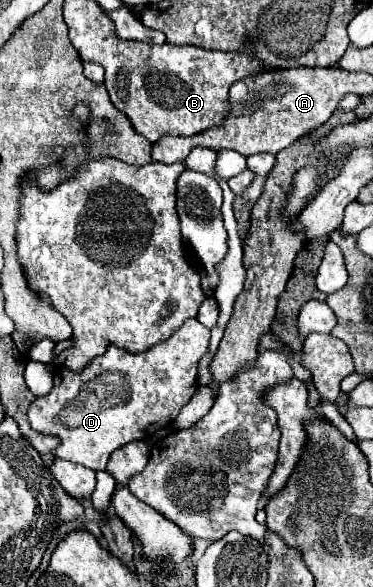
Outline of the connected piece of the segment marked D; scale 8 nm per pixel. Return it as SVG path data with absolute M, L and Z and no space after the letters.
M189 318L169 340L149 348L147 352L131 354L109 346L109 350L101 358L93 360L81 374L53 368L53 390L47 396L35 398L29 408L31 428L61 438L61 446L55 450L57 458L87 466L91 470L105 470L109 456L117 448L141 438L149 440L157 430L169 426L177 418L179 410L193 398L199 390L199 360L209 354L209 340L211 332L197 318Z

